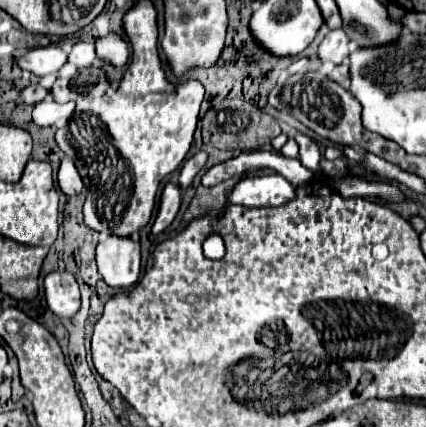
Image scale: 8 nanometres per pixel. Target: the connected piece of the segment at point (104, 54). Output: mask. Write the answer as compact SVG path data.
M107 33L105 37L99 37L95 43L95 51L97 57L101 61L107 61L109 65L113 65L115 69L123 69L127 65L129 59L129 45L127 41L117 35L117 33Z

